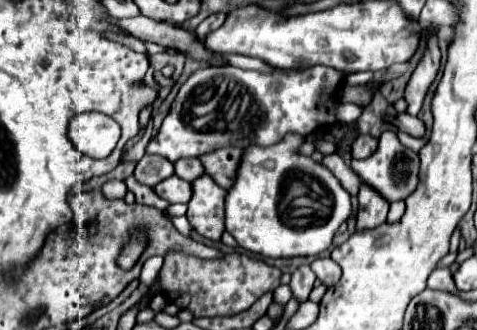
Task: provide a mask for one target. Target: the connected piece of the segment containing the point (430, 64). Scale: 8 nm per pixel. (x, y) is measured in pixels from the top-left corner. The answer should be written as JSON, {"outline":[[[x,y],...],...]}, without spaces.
{"outline":[[[435,37],[429,39],[429,47],[421,59],[421,63],[417,65],[417,69],[413,71],[407,89],[405,89],[405,101],[409,103],[409,113],[417,115],[421,111],[423,99],[431,87],[431,83],[435,81],[437,73],[439,73],[439,63],[441,63],[441,51],[437,47]]]}

